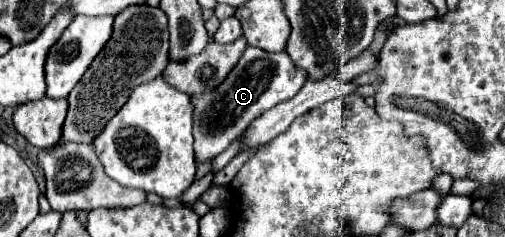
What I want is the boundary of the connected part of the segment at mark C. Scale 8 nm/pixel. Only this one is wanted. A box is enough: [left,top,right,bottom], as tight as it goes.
[192,47,306,163]

